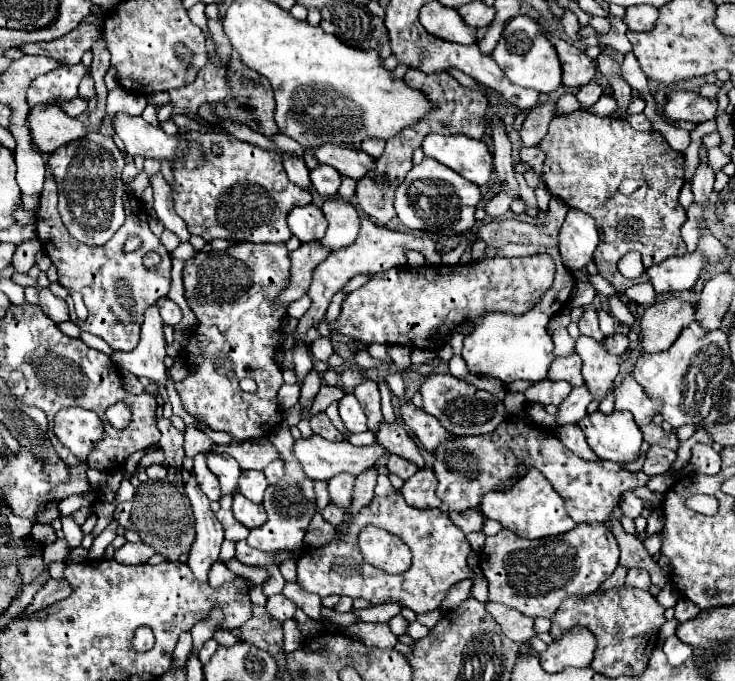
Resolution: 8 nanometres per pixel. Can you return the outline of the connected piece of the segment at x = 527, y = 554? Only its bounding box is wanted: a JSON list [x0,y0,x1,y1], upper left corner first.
[480,523,620,617]

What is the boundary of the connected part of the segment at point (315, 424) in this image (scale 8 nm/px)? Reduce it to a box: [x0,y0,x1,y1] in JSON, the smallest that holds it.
[310,413,346,441]

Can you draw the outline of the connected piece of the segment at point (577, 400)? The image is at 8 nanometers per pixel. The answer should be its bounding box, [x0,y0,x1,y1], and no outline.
[556,387,592,425]

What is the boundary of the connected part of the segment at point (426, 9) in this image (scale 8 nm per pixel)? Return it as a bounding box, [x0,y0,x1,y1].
[420,1,476,45]

